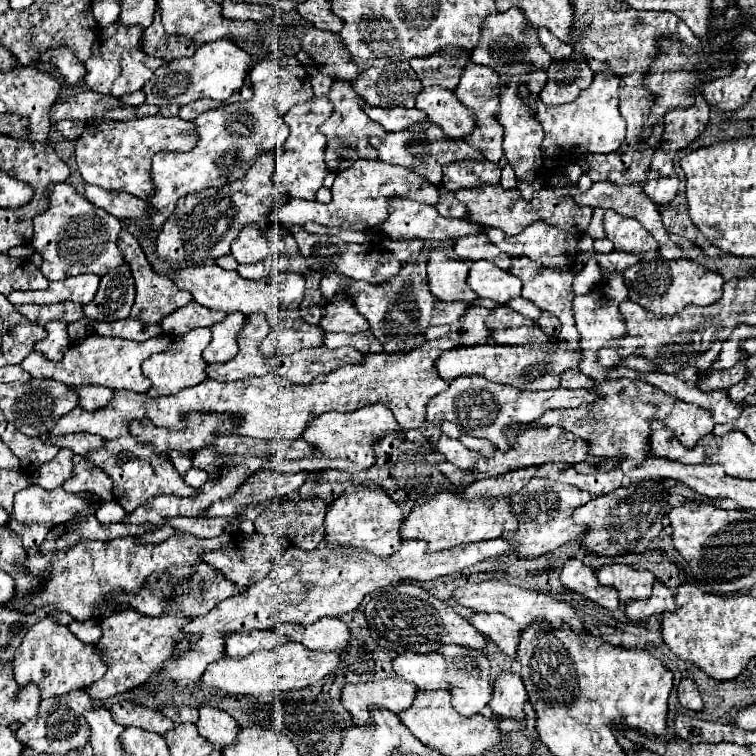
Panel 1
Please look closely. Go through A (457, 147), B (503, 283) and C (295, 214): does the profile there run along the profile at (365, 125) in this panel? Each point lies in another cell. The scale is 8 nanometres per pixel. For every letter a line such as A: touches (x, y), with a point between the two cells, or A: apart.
A: touches (374, 146)
B: apart
C: touches (367, 159)

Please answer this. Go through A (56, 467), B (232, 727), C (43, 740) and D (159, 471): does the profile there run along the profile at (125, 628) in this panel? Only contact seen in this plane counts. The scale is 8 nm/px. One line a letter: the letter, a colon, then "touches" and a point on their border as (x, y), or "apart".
A: apart
B: apart
C: touches (88, 694)
D: apart

